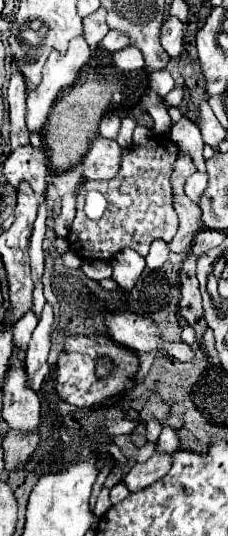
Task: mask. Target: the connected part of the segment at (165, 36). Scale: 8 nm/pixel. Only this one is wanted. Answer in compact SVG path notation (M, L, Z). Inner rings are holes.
M174 16L162 24L162 46L172 58L182 52L182 26L184 24Z

